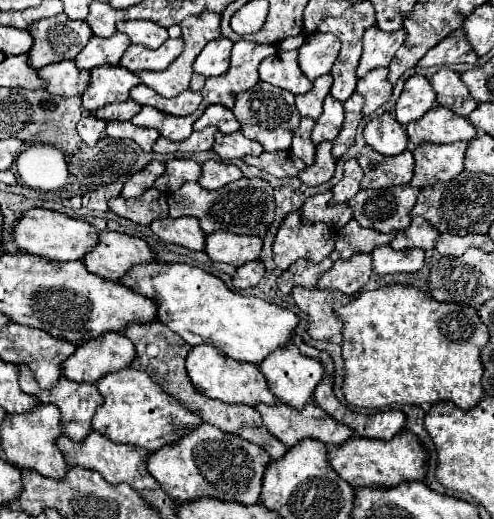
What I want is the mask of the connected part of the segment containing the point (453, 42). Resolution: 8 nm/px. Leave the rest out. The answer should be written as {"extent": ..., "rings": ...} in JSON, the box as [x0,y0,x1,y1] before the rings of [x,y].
{"extent":[420,29,478,67],"rings":[[[462,29],[454,31],[442,43],[432,47],[420,61],[420,67],[434,67],[434,65],[454,65],[454,63],[476,63],[478,55],[472,49],[470,41],[466,39],[466,33]]]}

